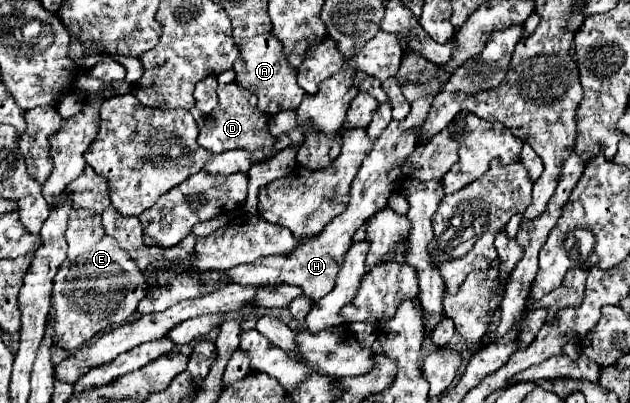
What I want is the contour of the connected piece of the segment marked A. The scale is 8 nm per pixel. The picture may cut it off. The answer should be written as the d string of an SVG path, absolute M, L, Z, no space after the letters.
M272 33L258 35L252 39L240 41L240 57L234 61L236 71L236 83L248 89L258 97L258 109L266 115L276 115L286 109L296 109L302 103L302 97L306 95L304 89L296 83L296 69L290 67L286 61L286 55L282 53L282 43Z

